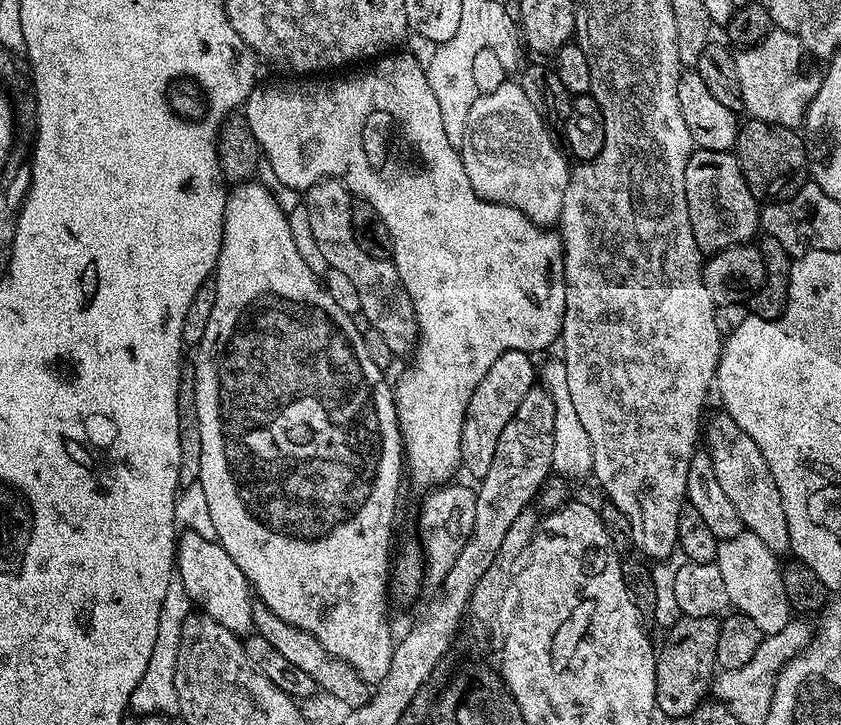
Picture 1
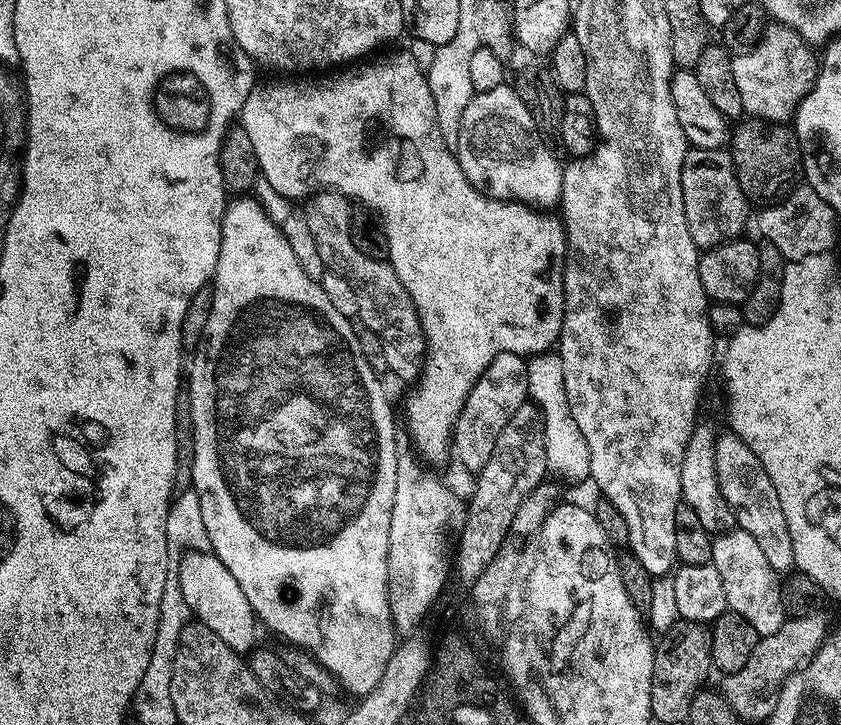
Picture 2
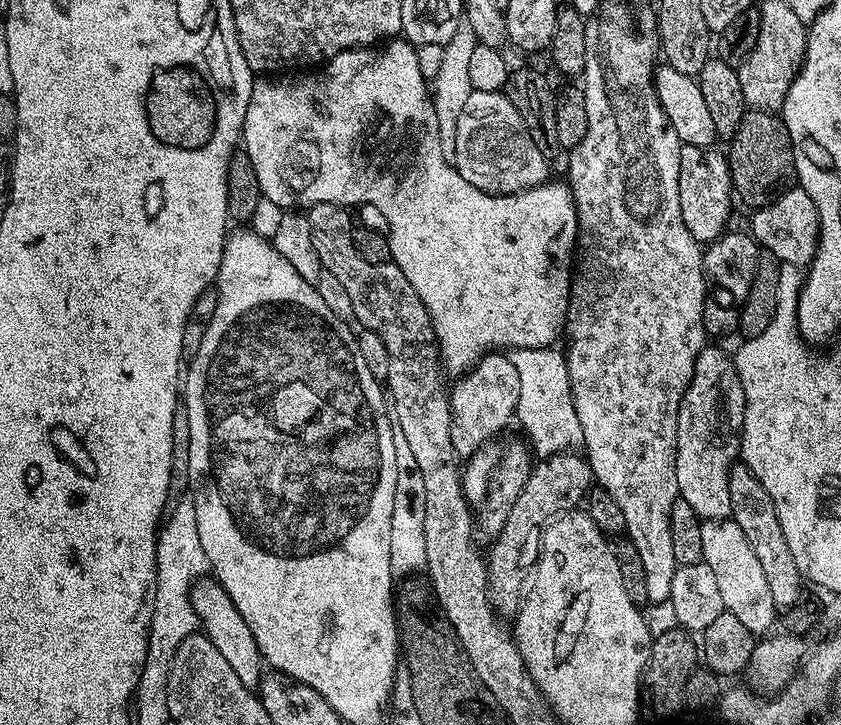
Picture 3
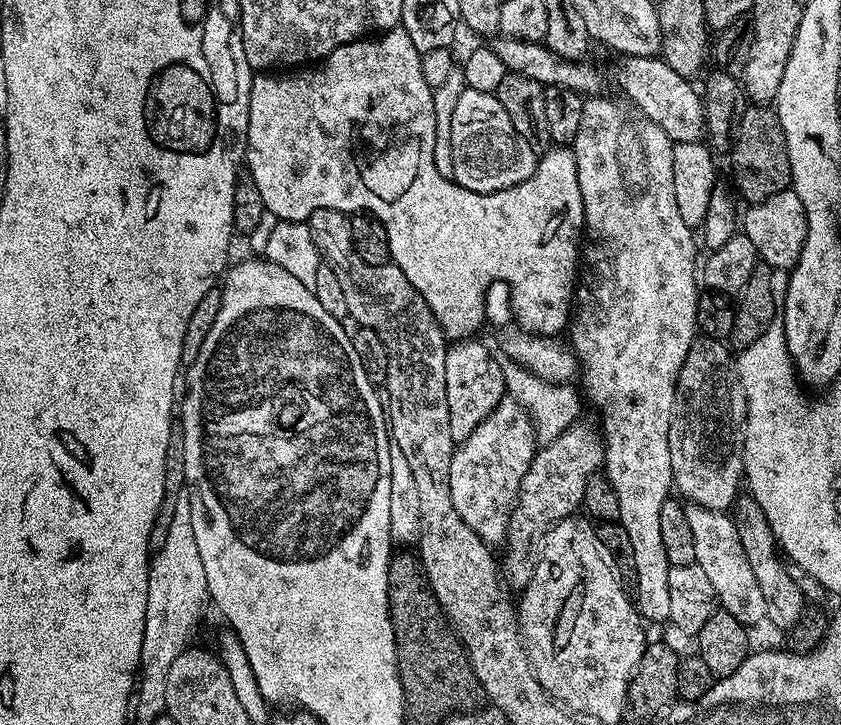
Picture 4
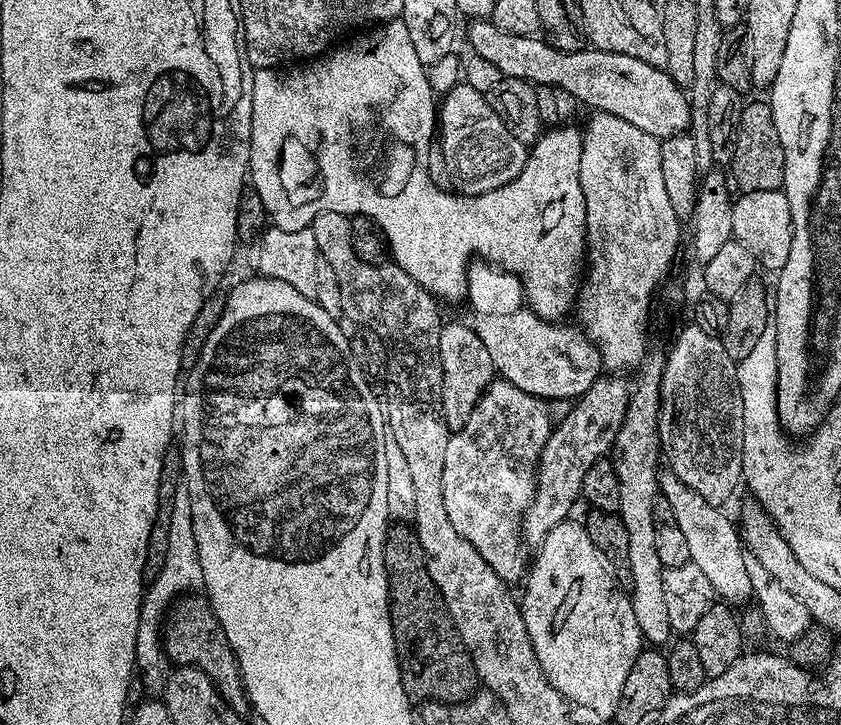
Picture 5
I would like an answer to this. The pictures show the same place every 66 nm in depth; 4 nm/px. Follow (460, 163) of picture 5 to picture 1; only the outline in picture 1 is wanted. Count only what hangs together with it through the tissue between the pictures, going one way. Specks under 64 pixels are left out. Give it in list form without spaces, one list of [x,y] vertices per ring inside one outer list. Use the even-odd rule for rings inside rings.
[[[506,82],[498,86],[498,90],[477,95],[474,106],[470,106],[466,130],[461,134],[458,145],[466,178],[470,178],[470,186],[476,194],[483,200],[493,200],[496,204],[516,208],[522,214],[526,214],[526,218],[541,226],[555,225],[562,214],[570,163],[568,164],[569,157],[562,151],[561,145],[552,141],[548,131],[549,125],[534,106],[534,102],[526,98],[519,83]]]

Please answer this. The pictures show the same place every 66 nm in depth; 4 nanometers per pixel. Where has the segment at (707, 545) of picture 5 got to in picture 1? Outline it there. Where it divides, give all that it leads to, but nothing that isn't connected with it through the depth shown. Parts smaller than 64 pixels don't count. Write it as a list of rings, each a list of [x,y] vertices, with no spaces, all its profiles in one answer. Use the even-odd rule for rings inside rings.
[[[745,530],[739,536],[720,541],[714,561],[718,570],[722,570],[722,582],[726,582],[729,605],[755,622],[765,636],[778,634],[778,630],[782,630],[782,626],[786,626],[794,616],[786,598],[782,564],[776,560],[779,560],[777,555],[768,549],[762,538]]]

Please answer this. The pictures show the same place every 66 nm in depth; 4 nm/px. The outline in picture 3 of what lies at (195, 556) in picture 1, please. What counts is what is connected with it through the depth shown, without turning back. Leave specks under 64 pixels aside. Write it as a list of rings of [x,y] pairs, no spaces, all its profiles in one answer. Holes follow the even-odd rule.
[[[200,578],[192,585],[192,605],[202,632],[221,651],[222,658],[233,667],[234,674],[242,681],[242,686],[255,691],[264,673],[263,659],[254,640],[254,634],[250,634],[250,626],[246,618],[238,614],[230,594],[226,594],[226,590],[215,578]]]

